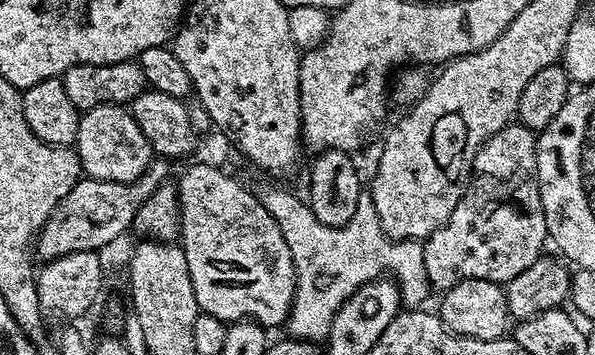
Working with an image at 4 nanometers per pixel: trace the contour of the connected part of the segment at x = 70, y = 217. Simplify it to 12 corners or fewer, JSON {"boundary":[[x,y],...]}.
{"boundary":[[154,159],[131,183],[77,181],[37,233],[46,263],[101,251],[170,180]]}

